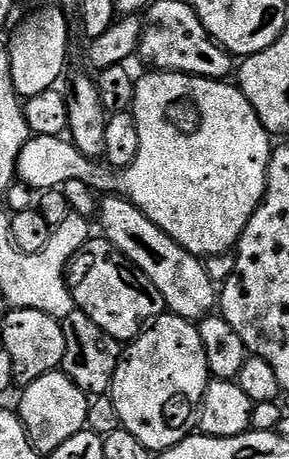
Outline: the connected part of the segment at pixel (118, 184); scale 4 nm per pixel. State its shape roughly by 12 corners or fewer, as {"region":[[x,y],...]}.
{"region":[[149,70],[138,157],[34,135],[17,178],[124,196],[192,255],[231,252],[273,140],[239,86]]}

